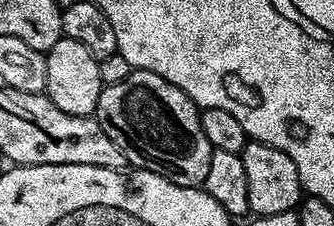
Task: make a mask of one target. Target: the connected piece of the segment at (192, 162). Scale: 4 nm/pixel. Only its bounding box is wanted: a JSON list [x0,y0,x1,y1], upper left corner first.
[93,70,212,187]

